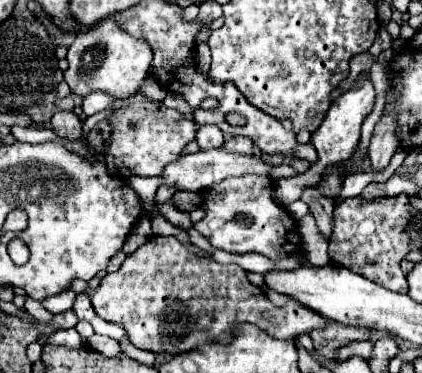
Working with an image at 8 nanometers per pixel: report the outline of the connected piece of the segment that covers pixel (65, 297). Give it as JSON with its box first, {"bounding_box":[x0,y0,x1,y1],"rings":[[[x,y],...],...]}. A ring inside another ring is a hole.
{"bounding_box":[48,290,77,314],"rings":[[[66,290],[55,296],[49,297],[48,309],[53,314],[60,314],[72,308],[77,295],[72,290]]]}

